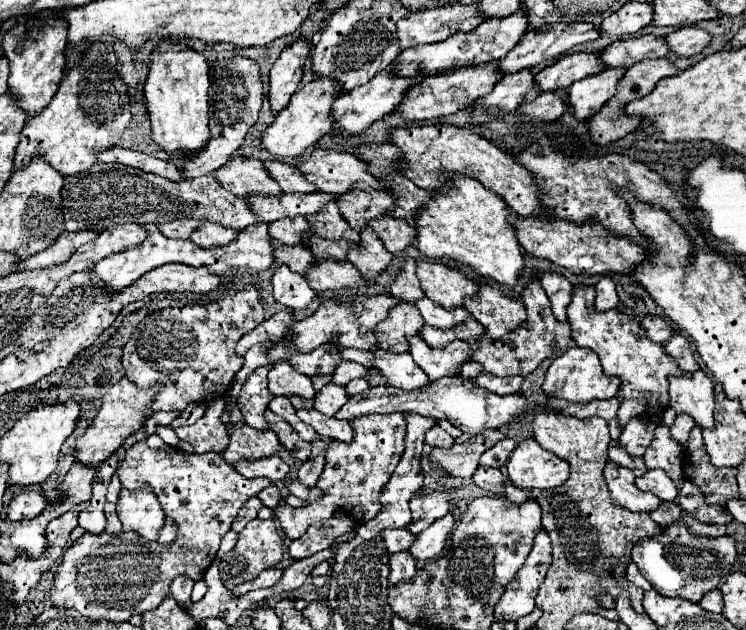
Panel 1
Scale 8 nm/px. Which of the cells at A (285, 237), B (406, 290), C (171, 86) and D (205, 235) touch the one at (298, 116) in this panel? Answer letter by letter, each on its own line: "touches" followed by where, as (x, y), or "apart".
A: apart
B: apart
C: apart
D: apart

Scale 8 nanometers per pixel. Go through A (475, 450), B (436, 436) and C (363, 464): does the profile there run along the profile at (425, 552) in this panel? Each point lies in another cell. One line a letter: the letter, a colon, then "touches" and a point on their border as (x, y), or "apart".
A: apart
B: apart
C: apart

